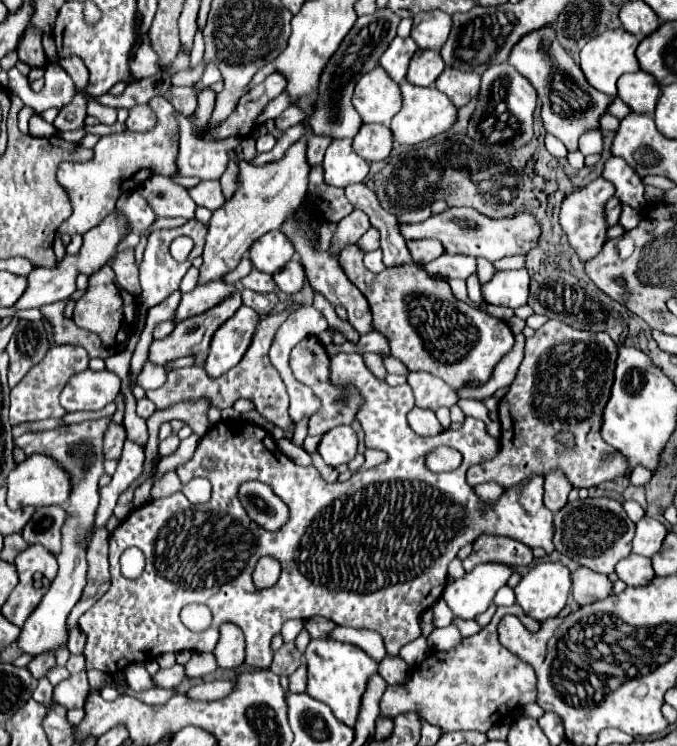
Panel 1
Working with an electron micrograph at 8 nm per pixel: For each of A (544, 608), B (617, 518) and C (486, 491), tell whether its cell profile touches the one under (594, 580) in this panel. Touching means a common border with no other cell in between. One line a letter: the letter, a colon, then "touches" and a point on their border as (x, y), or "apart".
A: touches (571, 582)
B: touches (593, 569)
C: apart

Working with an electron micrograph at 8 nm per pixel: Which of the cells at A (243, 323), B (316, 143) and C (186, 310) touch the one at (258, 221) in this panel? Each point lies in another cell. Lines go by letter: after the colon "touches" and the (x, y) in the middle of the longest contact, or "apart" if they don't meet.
A: apart
B: touches (305, 153)
C: touches (209, 282)

